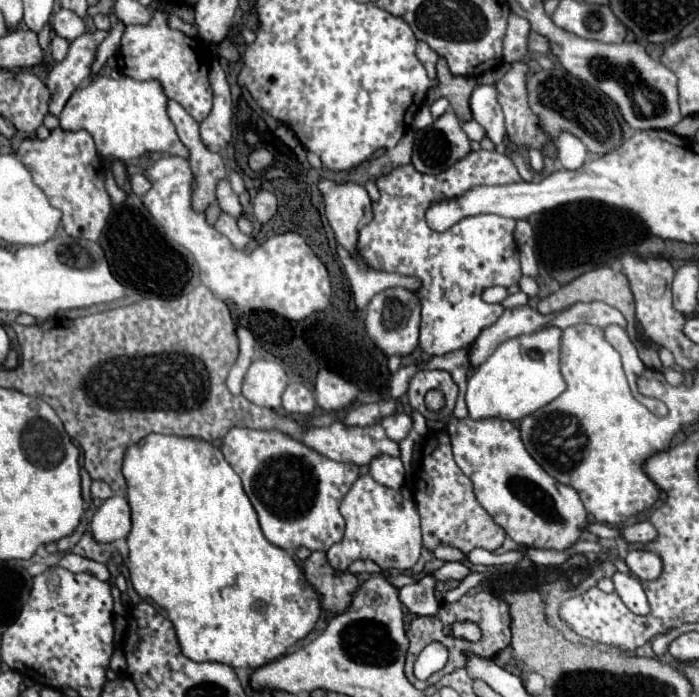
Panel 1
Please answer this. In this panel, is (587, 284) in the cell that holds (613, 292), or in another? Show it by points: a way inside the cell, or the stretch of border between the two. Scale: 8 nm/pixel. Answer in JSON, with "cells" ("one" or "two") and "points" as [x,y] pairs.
{"cells":"one","points":[[603,289]]}

